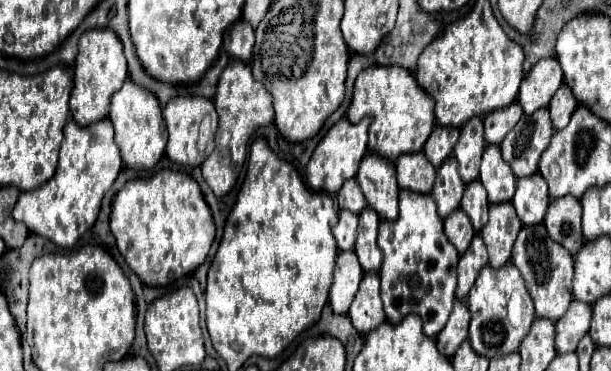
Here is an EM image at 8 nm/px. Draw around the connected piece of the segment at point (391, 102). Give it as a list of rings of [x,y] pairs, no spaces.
[[[371,66],[357,76],[347,120],[357,124],[363,116],[371,118],[367,150],[391,162],[401,154],[421,152],[435,126],[433,98],[429,98],[429,94],[417,86],[411,72],[405,72],[401,66]]]

